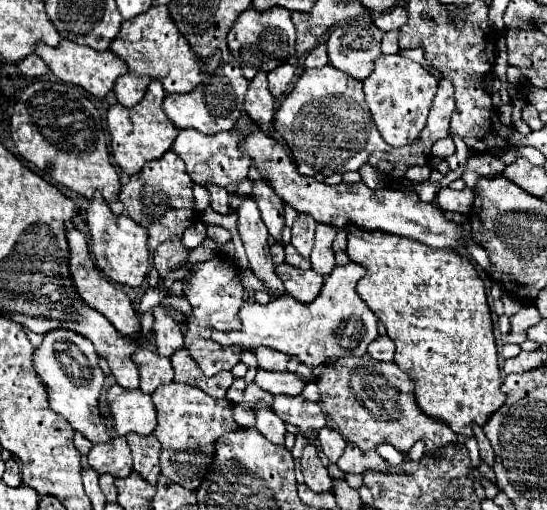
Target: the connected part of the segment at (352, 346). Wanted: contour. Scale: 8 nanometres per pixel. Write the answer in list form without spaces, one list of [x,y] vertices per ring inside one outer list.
[[[357,263],[335,267],[331,275],[325,277],[325,285],[313,303],[303,304],[291,295],[281,295],[271,299],[267,305],[257,301],[247,301],[241,311],[241,329],[237,331],[211,331],[211,339],[221,347],[247,347],[257,349],[261,345],[275,351],[295,355],[305,365],[317,367],[325,363],[325,357],[349,357],[365,355],[367,345],[379,335],[377,317],[355,293],[357,281],[365,275],[365,269]]]

